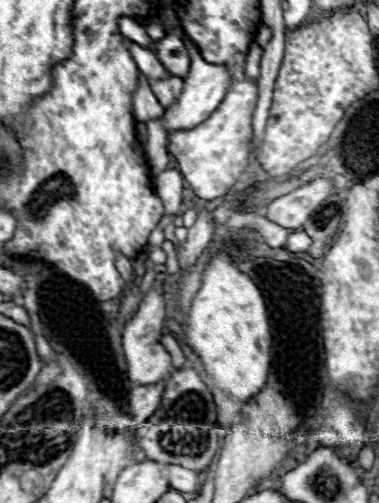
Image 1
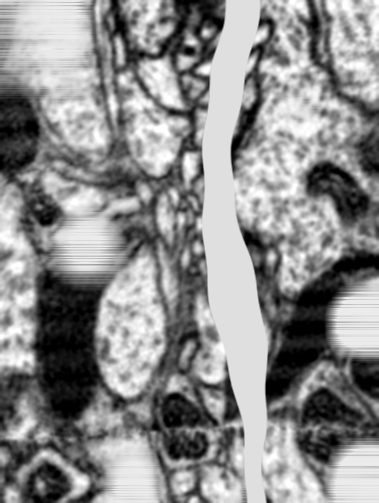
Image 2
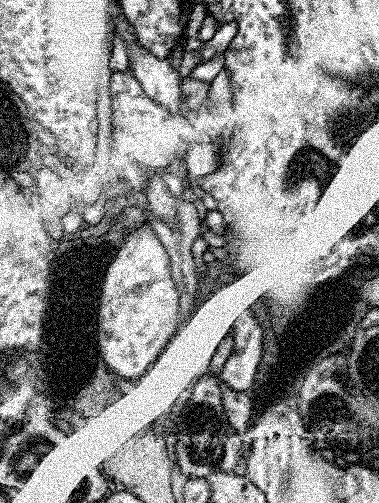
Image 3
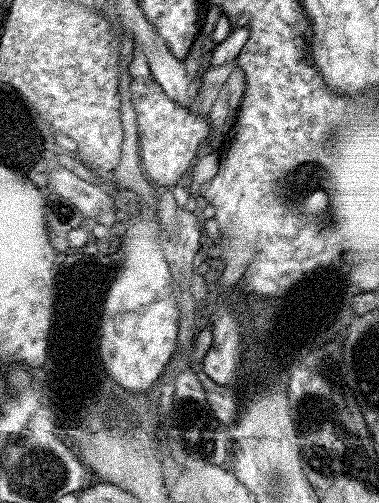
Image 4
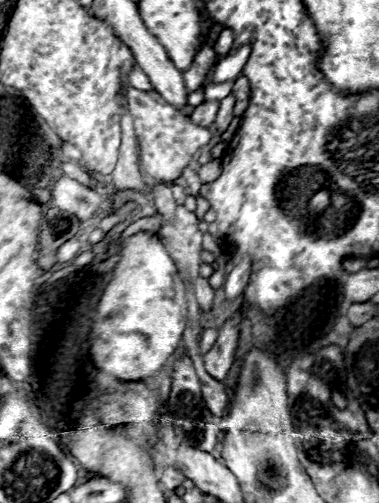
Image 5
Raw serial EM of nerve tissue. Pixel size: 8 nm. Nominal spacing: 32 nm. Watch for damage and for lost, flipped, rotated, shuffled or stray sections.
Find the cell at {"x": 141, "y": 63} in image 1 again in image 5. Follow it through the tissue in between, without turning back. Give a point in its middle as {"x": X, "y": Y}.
{"x": 215, "y": 92}

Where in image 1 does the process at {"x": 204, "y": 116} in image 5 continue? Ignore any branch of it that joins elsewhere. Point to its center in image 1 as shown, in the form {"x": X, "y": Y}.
{"x": 167, "y": 90}

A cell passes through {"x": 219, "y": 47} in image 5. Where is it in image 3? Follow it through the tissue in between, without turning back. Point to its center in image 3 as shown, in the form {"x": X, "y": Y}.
{"x": 208, "y": 30}

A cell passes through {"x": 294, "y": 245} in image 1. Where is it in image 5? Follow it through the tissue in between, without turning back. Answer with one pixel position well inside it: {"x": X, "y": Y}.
{"x": 68, "y": 251}

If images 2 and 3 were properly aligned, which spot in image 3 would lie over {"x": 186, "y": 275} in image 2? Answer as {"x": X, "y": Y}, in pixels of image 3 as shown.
{"x": 202, "y": 261}

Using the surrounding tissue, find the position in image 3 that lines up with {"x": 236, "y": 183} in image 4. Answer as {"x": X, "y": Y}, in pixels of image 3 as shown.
{"x": 239, "y": 179}

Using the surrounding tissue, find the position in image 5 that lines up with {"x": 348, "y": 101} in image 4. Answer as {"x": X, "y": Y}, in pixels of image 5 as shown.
{"x": 351, "y": 105}

